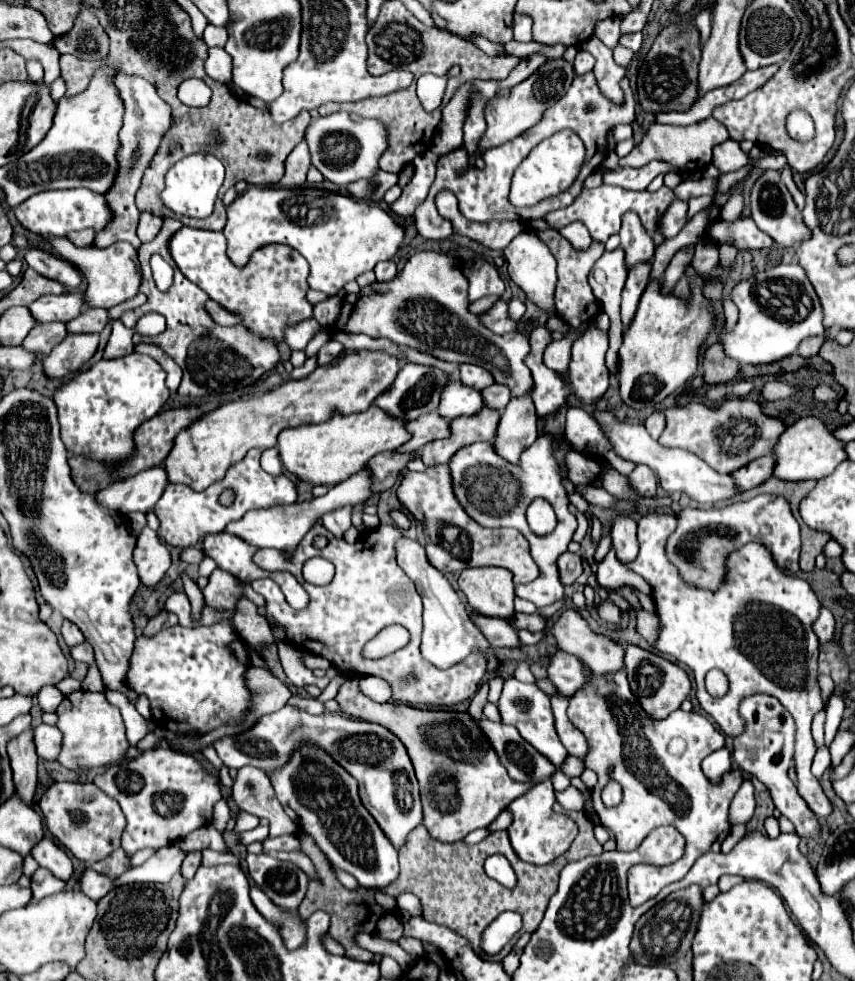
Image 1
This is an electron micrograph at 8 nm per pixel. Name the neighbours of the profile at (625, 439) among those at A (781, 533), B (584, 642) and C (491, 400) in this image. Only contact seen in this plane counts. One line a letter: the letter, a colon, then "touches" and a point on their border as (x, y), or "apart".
A: touches (707, 506)
B: apart
C: apart

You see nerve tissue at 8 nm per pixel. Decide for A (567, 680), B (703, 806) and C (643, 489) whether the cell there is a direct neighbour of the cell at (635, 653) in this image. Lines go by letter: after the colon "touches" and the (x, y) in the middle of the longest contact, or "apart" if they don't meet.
A: apart
B: touches (639, 702)
C: apart

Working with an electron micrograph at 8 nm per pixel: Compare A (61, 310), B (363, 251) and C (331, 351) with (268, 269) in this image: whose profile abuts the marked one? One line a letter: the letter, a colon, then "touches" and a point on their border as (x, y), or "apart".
A: apart
B: touches (264, 246)
C: apart

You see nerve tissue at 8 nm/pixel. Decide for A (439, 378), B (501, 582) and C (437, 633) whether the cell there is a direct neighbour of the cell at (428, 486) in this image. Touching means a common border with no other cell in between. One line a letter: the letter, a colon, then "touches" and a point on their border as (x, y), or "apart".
A: apart
B: touches (494, 566)
C: touches (430, 563)

